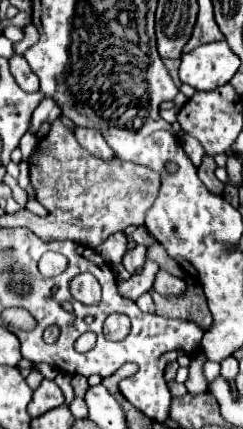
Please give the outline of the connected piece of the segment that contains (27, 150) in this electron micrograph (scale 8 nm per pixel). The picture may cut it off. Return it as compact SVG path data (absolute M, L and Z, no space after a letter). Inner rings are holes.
M30 128L26 131L19 143L19 148L22 152L23 161L28 163L30 156L35 151L37 146L37 137L30 133Z

